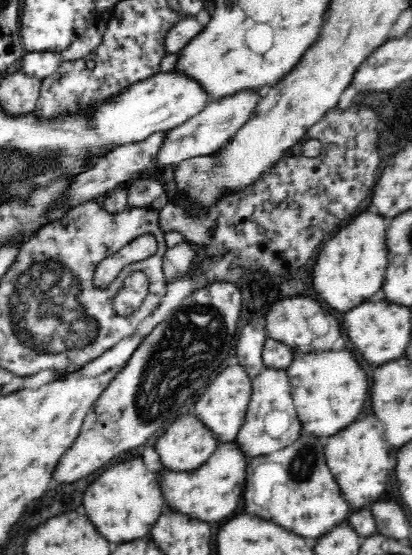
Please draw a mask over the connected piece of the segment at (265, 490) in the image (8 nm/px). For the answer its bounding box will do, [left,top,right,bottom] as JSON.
[245,431,351,539]

